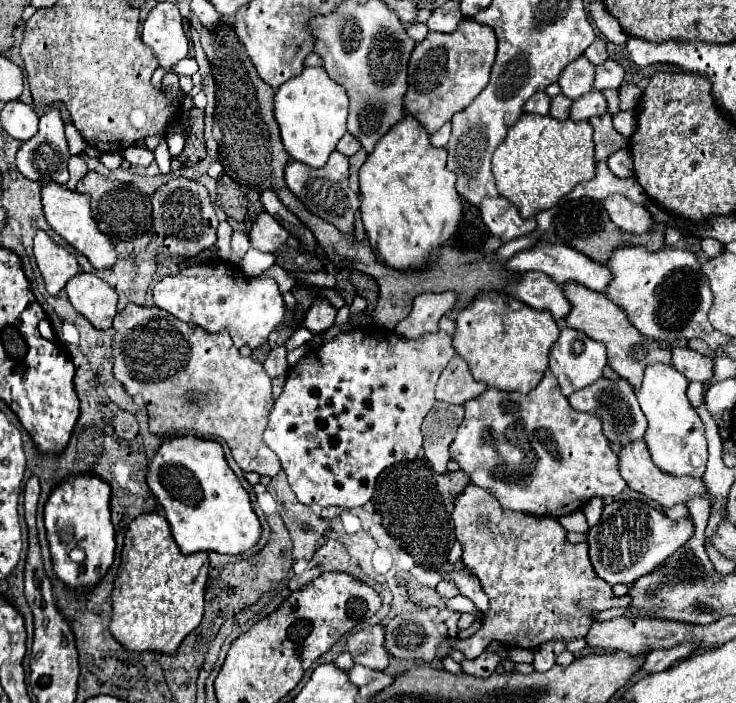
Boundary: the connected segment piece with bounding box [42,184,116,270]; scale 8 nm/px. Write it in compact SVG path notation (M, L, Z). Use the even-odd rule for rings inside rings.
M46 184L46 186L42 186L42 208L44 208L44 216L46 216L46 222L50 224L50 228L66 244L74 246L80 254L84 254L96 270L112 268L112 264L116 262L114 242L98 230L94 218L90 216L90 198L86 194L72 192L62 184Z

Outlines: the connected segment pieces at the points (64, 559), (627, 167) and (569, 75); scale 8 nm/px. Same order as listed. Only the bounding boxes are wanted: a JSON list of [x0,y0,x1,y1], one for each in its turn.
[[44,476,114,590],[608,149,633,179],[558,56,596,100]]

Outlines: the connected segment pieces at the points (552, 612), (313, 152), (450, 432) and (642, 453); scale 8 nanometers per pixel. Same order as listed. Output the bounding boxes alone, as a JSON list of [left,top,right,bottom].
[[437,484,630,660],[274,68,348,168],[422,402,464,474],[618,440,714,512]]

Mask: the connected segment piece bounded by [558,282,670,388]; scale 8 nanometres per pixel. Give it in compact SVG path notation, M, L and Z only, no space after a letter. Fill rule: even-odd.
M564 282L562 290L564 290L564 296L570 300L570 312L568 312L568 316L564 320L558 322L558 326L564 324L568 328L576 328L576 330L588 334L592 340L604 344L606 346L610 368L620 378L628 380L634 388L640 386L642 372L644 372L644 368L648 364L654 364L654 362L668 364L670 362L670 350L662 350L654 338L644 338L630 324L630 320L626 318L626 312L622 308L616 310L618 306L614 302L610 302L604 294L594 292L594 290L588 290L584 286L576 284L576 282Z

